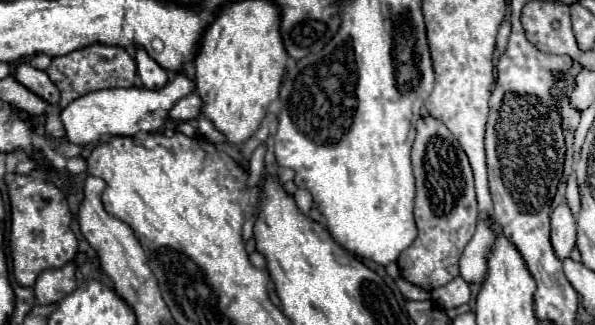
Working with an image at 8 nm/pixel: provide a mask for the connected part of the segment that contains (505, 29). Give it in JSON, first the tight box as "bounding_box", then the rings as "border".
{"bounding_box":[497,20,511,54],"border":[[[508,20],[502,22],[497,34],[497,49],[500,54],[506,50],[507,42],[511,33],[511,23]]]}

